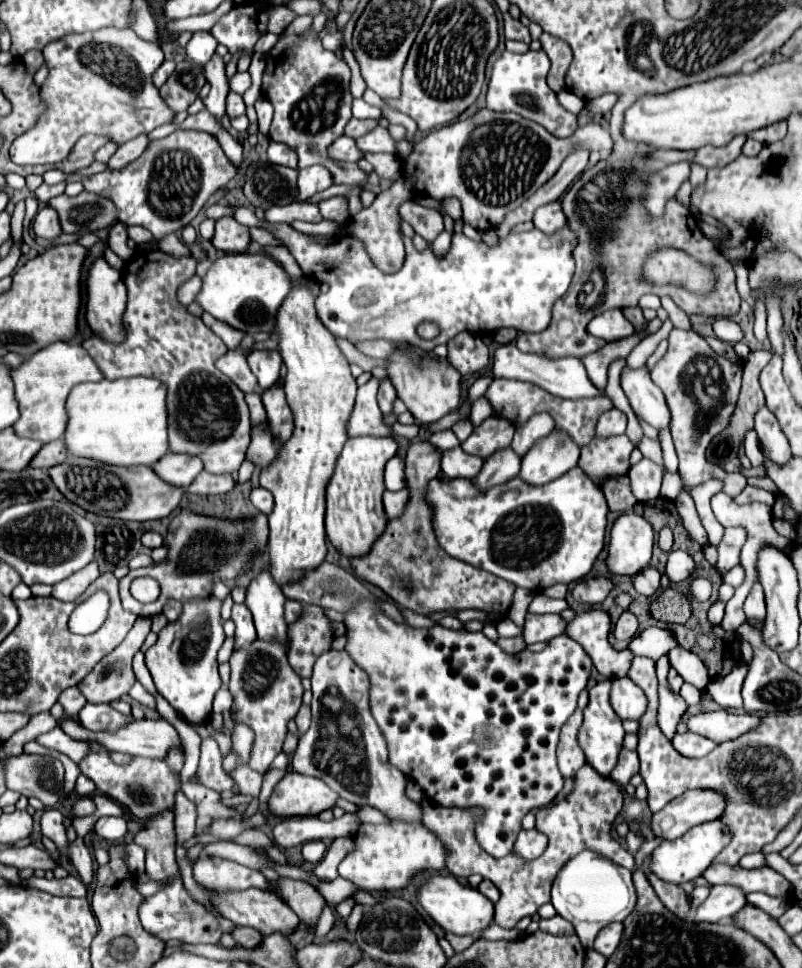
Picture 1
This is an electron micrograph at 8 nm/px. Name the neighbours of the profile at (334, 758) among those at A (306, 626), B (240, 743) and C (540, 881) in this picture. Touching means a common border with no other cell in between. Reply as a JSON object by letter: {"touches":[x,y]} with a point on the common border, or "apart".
{"A":{"touches":[316,660]},"B":"apart","C":{"touches":[423,812]}}

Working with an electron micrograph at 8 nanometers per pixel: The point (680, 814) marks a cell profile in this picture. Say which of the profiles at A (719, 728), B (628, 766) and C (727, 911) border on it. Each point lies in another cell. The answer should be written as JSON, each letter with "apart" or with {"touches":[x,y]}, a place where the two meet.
{"A":"apart","B":"apart","C":"apart"}

